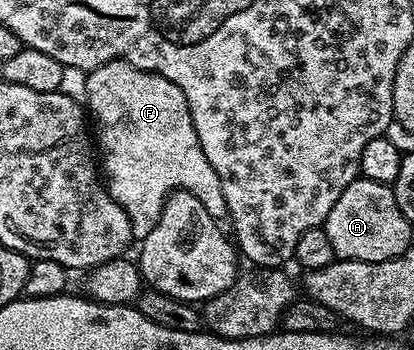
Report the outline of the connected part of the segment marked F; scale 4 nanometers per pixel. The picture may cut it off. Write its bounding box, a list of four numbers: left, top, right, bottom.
[84,60,228,241]

